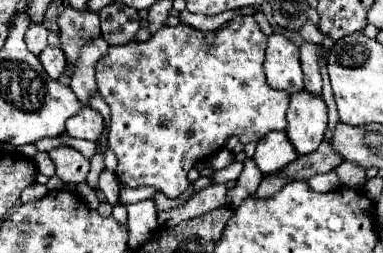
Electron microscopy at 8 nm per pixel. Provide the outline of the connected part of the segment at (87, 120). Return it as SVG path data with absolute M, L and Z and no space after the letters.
M85 106L79 114L69 118L69 122L67 122L67 134L73 138L97 142L101 132L103 132L103 118L99 112L95 112L89 106Z

